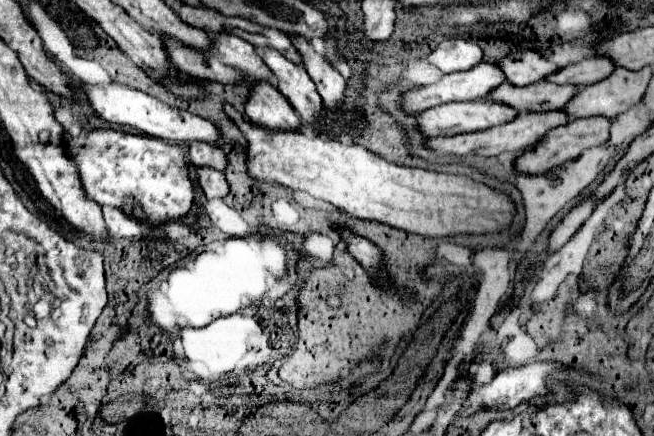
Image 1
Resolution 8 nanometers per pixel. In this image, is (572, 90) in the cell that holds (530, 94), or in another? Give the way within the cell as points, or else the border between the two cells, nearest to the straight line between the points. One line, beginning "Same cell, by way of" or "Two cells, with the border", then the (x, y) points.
Same cell, by way of (551, 96)

